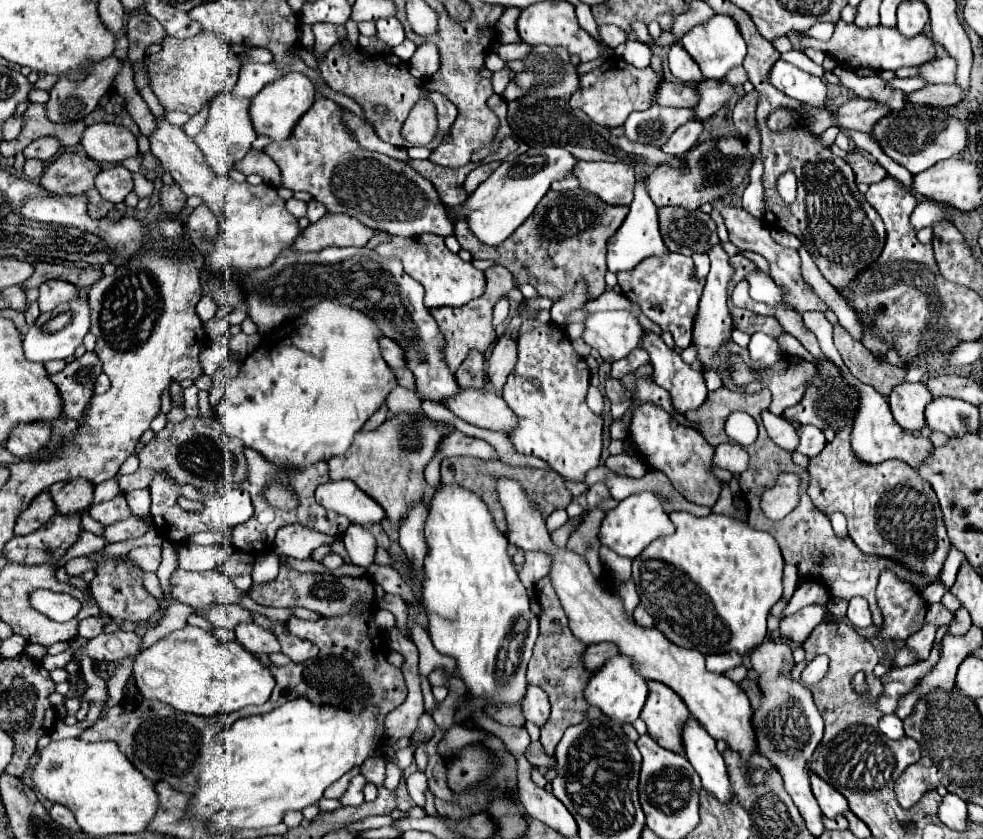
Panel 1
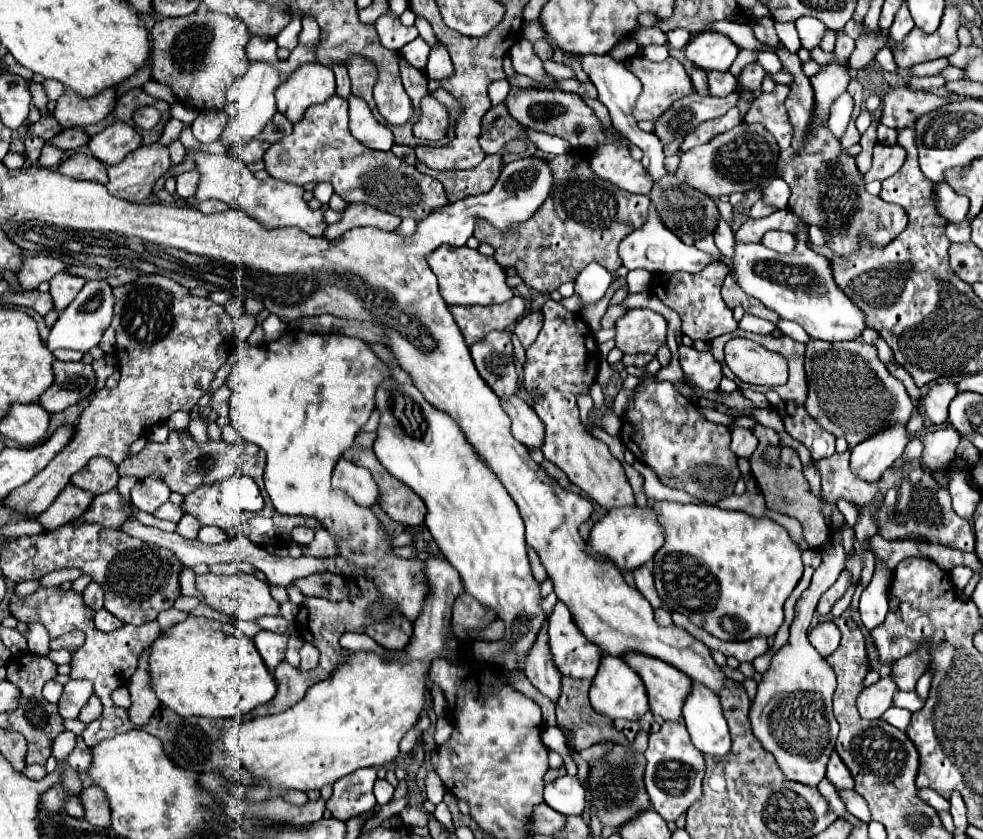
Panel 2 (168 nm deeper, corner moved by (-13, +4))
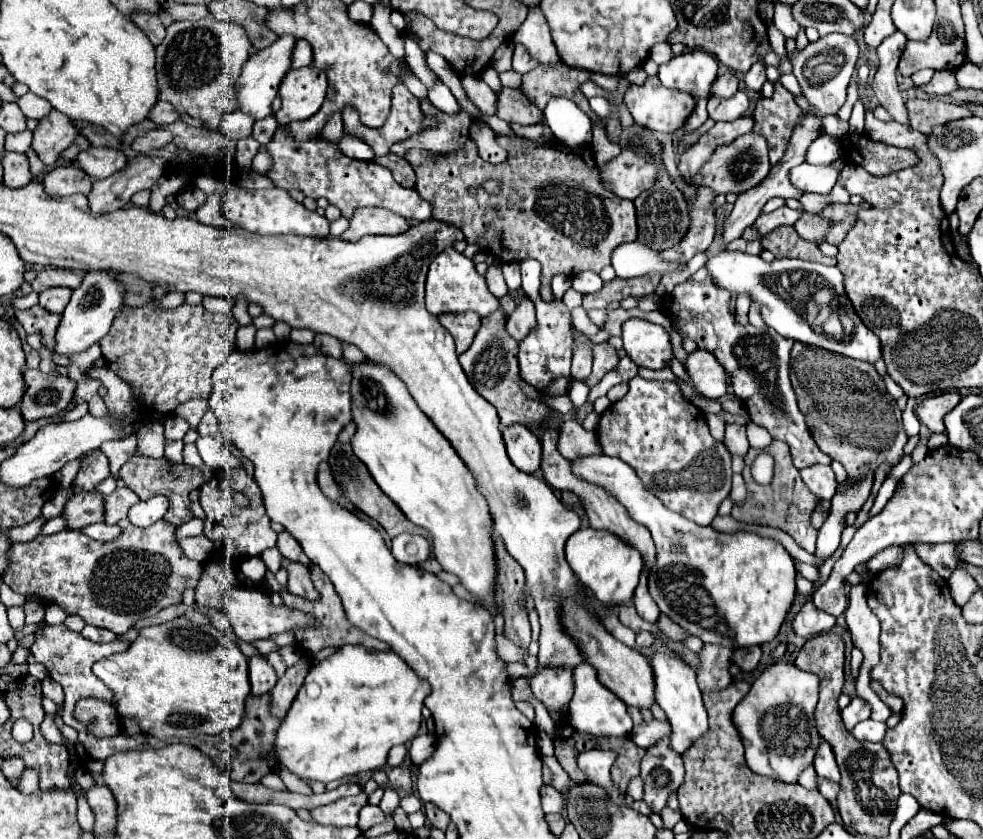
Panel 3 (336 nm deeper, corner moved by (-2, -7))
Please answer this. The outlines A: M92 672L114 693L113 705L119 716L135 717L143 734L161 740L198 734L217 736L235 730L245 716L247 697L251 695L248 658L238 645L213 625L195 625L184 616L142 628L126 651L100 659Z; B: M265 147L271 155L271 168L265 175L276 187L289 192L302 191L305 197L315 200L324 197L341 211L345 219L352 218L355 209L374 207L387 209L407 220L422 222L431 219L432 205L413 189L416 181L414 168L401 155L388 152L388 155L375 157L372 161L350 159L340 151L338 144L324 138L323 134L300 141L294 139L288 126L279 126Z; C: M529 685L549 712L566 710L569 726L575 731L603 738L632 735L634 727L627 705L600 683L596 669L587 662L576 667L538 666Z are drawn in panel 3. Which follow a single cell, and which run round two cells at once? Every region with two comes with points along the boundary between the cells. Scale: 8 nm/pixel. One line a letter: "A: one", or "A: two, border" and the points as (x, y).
A: one
B: two, border (373, 160), (385, 166), (402, 186), (412, 188)
C: two, border (573, 667), (573, 694), (566, 709)

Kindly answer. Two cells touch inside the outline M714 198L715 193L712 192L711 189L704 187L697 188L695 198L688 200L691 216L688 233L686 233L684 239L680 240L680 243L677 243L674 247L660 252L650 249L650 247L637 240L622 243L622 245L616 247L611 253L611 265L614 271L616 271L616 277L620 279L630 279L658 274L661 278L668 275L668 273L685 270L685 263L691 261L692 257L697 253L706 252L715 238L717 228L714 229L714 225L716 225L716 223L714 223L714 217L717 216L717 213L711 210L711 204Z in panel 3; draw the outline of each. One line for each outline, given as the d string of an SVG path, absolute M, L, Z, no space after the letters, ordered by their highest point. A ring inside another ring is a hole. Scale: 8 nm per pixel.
M704 187L697 188L695 198L688 200L691 222L688 233L676 246L661 252L661 258L668 262L685 264L697 253L706 252L711 246L717 228L714 229L714 217L717 213L711 210L715 193Z
M641 241L622 243L611 253L611 265L616 277L630 279L658 274L664 277L674 271L685 270L686 264L668 262L661 252L650 249Z

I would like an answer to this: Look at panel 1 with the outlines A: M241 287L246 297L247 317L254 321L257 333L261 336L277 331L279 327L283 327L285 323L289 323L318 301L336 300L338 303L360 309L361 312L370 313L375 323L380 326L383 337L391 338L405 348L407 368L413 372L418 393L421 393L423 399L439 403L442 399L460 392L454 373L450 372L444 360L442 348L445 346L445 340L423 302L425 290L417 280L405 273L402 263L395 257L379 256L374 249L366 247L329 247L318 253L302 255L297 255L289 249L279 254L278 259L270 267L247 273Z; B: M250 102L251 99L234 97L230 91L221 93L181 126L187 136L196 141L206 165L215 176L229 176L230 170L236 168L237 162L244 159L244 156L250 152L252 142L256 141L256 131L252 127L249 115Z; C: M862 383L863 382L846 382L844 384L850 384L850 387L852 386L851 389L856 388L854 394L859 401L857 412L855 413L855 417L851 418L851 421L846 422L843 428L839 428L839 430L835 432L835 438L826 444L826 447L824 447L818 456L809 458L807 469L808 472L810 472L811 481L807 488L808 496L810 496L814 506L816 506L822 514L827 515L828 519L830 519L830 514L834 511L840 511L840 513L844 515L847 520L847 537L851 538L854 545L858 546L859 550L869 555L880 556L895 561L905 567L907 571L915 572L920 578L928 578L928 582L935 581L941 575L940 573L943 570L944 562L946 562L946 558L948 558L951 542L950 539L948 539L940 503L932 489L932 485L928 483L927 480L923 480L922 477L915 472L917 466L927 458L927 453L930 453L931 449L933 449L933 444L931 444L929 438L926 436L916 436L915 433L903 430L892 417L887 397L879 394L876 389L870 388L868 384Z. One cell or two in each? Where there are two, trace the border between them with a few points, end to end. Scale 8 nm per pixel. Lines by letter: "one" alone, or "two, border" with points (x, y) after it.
A: one
B: two, border (213, 99), (208, 105), (206, 121), (194, 138)
C: two, border (851, 420), (850, 446), (860, 459), (880, 463), (897, 458), (914, 469)

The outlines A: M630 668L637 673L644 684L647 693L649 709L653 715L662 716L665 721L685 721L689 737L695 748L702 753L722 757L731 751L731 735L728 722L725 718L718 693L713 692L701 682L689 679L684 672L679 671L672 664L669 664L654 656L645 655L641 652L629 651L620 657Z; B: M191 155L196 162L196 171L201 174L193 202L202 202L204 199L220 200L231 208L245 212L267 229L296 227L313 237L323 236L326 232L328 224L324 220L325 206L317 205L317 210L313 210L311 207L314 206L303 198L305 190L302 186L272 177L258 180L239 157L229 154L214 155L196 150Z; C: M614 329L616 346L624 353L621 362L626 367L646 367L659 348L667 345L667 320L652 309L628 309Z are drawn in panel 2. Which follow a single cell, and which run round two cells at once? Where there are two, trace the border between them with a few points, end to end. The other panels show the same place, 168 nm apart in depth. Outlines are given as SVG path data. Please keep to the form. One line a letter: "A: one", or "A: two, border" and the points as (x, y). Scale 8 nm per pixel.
A: two, border (692, 680), (681, 708), (682, 719)
B: one
C: two, border (624, 355), (648, 352), (653, 357)

